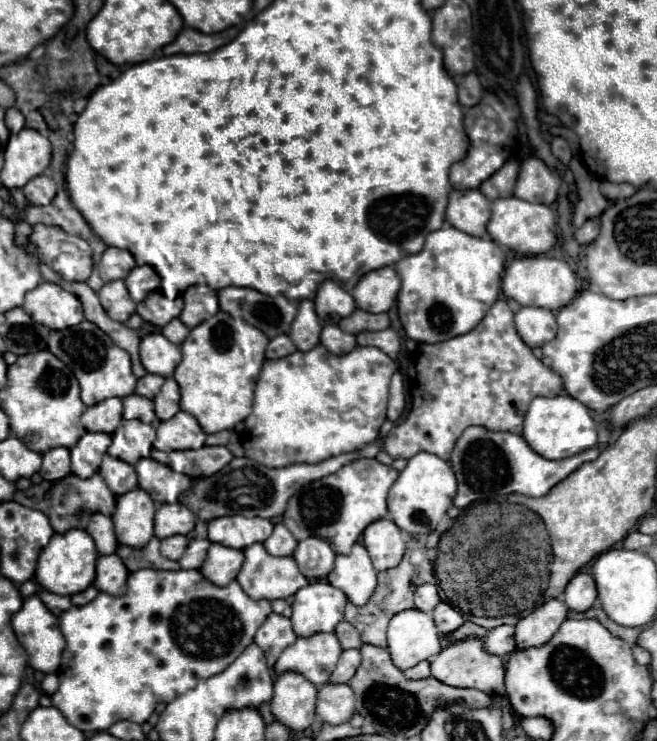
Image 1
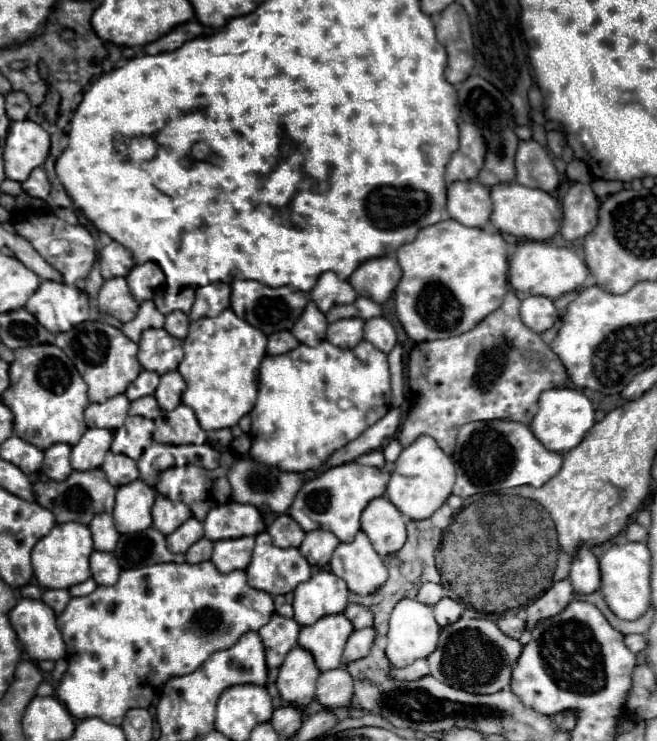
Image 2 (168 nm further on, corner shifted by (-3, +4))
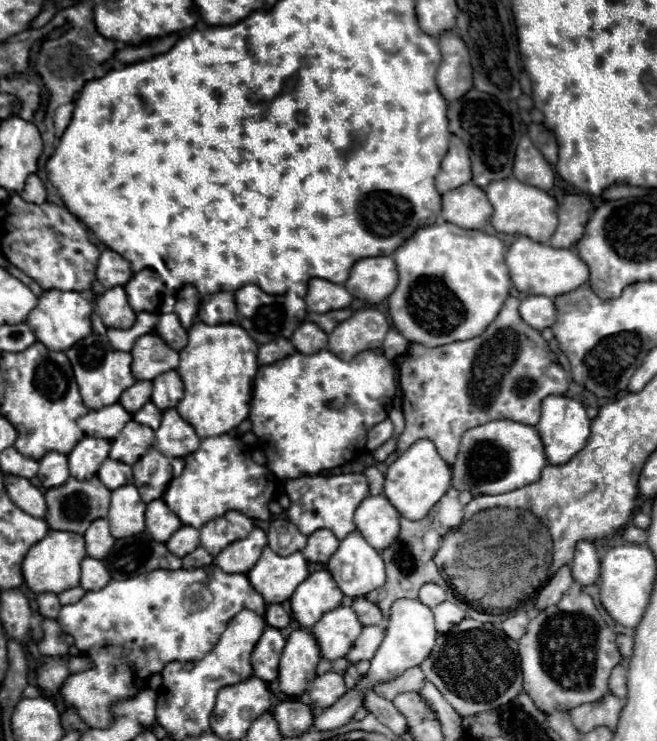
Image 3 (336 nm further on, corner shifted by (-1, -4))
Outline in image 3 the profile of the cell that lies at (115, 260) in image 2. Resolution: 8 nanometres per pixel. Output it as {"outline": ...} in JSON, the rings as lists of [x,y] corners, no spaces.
{"outline":[[[105,249],[101,253],[99,263],[97,263],[97,281],[105,289],[125,285],[131,279],[131,275],[133,275],[133,271],[131,271],[129,261],[123,259],[119,253],[115,253],[111,249]]]}

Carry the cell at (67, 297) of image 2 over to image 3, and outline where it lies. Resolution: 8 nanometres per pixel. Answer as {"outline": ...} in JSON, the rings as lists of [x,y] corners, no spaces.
{"outline":[[[45,291],[39,297],[37,307],[29,313],[27,325],[31,331],[35,331],[35,337],[45,345],[51,347],[51,351],[67,351],[67,347],[73,347],[83,335],[89,335],[91,331],[91,303],[83,297],[83,293],[77,291]]]}

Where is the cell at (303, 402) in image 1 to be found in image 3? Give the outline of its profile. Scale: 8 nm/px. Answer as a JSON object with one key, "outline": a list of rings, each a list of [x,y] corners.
{"outline":[[[317,351],[313,355],[293,353],[271,365],[261,365],[255,377],[249,419],[253,433],[263,441],[269,471],[287,481],[345,465],[363,451],[367,431],[387,419],[395,391],[395,367],[387,363],[385,355],[375,355],[373,351],[361,351],[351,361],[341,361],[331,351]]]}

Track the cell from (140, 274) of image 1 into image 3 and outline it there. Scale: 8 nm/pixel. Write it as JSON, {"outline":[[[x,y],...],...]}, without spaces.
{"outline":[[[143,269],[129,279],[129,283],[125,285],[125,293],[135,313],[141,311],[155,313],[163,293],[161,277],[153,269]]]}

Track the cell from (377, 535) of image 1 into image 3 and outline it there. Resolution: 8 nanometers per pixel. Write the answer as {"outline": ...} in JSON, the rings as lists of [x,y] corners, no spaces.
{"outline":[[[369,495],[355,511],[357,531],[379,553],[395,543],[399,535],[399,519],[401,515],[385,495]]]}

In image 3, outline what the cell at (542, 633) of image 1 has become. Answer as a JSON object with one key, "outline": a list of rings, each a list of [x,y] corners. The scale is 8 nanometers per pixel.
{"outline":[[[561,567],[549,581],[547,585],[539,591],[535,605],[539,607],[539,611],[547,609],[549,605],[559,603],[559,599],[573,587],[573,579],[571,579],[571,571],[569,567]]]}

